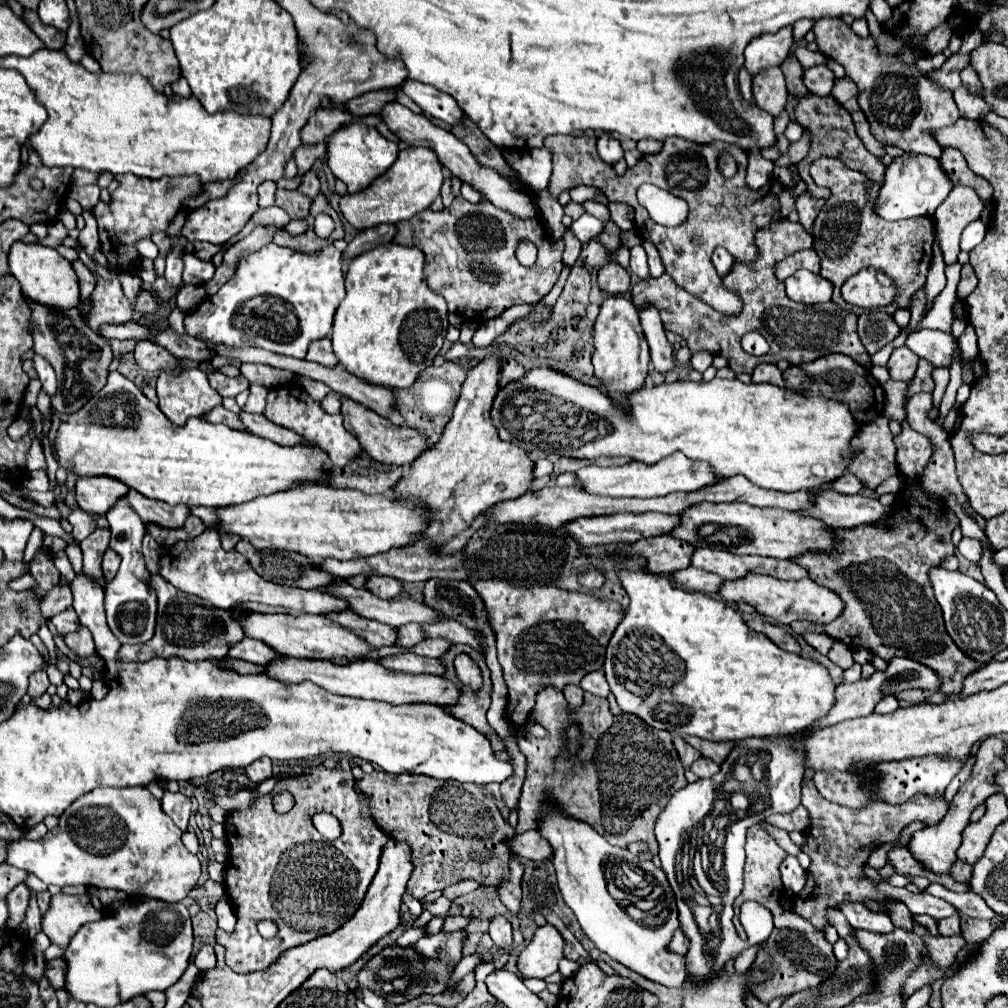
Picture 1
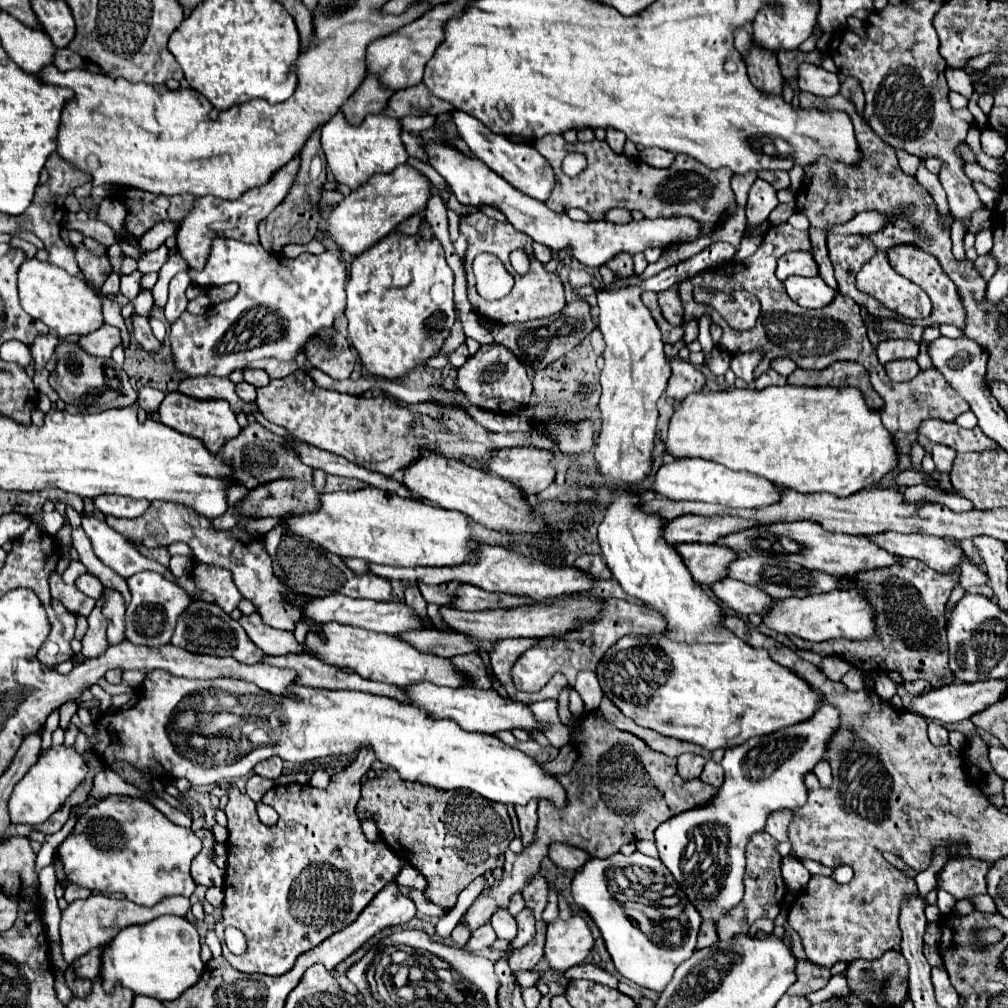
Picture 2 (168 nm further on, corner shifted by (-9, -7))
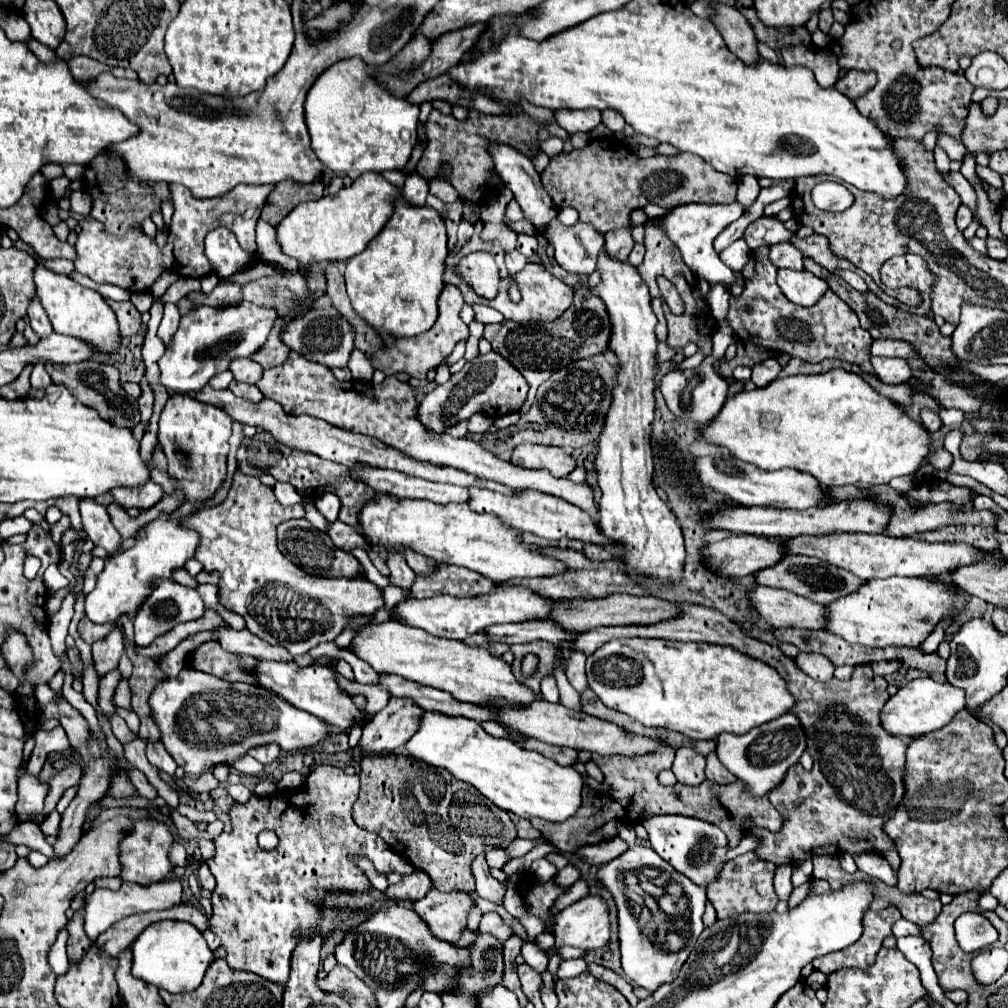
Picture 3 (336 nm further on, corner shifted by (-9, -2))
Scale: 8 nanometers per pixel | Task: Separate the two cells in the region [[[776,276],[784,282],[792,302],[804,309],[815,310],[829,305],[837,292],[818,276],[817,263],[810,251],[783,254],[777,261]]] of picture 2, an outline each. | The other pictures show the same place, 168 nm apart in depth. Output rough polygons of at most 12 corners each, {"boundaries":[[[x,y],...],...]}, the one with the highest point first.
{"boundaries":[[[810,251],[787,252],[777,261],[781,282],[818,276]],[[792,276],[784,287],[808,310],[829,305],[837,292],[819,276]]]}

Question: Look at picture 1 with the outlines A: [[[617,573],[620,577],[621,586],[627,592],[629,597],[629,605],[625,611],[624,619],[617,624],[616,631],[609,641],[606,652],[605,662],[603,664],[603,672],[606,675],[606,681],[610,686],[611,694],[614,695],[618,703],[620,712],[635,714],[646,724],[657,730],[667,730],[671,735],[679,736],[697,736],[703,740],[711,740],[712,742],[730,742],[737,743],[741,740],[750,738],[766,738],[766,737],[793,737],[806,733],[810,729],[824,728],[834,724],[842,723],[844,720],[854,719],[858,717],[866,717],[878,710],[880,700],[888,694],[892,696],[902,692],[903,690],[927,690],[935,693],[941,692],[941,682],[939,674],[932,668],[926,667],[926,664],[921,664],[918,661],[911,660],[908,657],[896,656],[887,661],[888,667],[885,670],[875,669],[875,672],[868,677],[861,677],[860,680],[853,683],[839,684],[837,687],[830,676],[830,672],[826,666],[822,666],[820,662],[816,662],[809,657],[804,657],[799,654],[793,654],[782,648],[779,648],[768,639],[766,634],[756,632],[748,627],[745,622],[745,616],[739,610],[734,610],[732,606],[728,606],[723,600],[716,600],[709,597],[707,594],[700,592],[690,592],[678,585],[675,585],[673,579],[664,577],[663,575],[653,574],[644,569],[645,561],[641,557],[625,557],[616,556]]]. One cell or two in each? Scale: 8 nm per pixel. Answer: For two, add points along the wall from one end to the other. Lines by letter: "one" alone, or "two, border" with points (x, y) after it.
A: two, border (837, 687), (834, 693), (836, 697), (835, 703), (812, 727)

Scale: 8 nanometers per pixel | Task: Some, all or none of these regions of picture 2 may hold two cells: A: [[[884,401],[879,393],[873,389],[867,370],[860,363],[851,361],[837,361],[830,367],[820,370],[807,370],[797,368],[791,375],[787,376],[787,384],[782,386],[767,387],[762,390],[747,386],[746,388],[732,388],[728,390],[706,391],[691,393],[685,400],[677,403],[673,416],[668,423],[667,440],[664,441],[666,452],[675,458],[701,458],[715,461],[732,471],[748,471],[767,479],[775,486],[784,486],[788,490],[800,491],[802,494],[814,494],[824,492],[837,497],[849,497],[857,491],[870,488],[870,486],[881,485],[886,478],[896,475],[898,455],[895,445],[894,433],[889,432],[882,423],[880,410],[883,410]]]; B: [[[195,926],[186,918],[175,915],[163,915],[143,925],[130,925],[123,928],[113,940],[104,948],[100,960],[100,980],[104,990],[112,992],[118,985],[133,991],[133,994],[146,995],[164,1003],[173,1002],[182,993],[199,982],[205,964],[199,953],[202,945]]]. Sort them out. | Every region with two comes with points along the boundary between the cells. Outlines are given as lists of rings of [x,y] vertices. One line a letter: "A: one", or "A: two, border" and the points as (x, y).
A: two, border (787, 384), (817, 387), (855, 386), (862, 393), (866, 404), (874, 410), (879, 410)
B: one

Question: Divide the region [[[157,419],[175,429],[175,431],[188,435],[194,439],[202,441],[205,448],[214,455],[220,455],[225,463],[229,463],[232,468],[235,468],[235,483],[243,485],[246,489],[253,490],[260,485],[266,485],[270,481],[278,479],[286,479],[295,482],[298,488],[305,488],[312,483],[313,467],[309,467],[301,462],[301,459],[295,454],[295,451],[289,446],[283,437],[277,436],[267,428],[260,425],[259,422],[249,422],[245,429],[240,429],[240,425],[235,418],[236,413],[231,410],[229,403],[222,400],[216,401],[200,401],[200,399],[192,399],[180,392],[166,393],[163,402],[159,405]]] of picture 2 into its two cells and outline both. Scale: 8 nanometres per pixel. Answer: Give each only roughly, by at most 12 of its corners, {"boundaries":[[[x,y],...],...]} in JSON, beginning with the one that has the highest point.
{"boundaries":[[[167,392],[157,419],[214,455],[242,431],[229,403]],[[249,422],[218,455],[234,484],[253,490],[278,479],[312,483],[283,437]]]}

